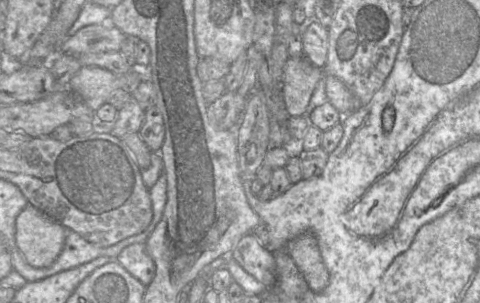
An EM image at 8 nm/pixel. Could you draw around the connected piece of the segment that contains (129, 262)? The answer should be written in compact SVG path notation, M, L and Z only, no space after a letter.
M145 243L125 247L116 260L144 286L149 285L155 275L155 264L148 254Z

